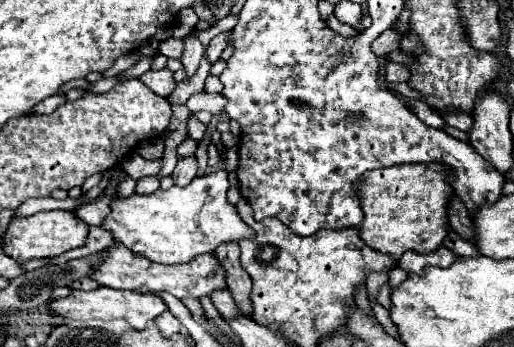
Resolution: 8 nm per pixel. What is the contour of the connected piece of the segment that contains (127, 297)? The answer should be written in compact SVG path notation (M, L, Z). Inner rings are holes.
M95 288L91 292L73 290L65 298L49 300L49 308L51 308L53 314L59 314L63 318L73 318L73 320L89 320L89 318L115 320L115 318L123 318L123 320L129 322L131 328L137 328L137 330L141 330L141 326L155 320L161 312L167 310L165 302L155 294L139 294L139 292L127 292L127 290L115 290L115 288Z

